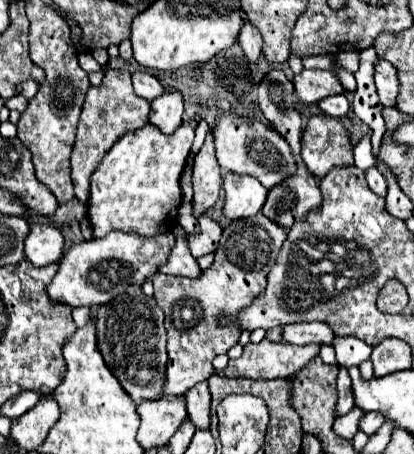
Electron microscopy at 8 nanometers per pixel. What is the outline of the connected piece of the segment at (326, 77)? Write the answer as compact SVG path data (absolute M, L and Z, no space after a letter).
M303 70L295 76L295 92L301 102L315 104L327 96L343 94L345 90L333 70Z

